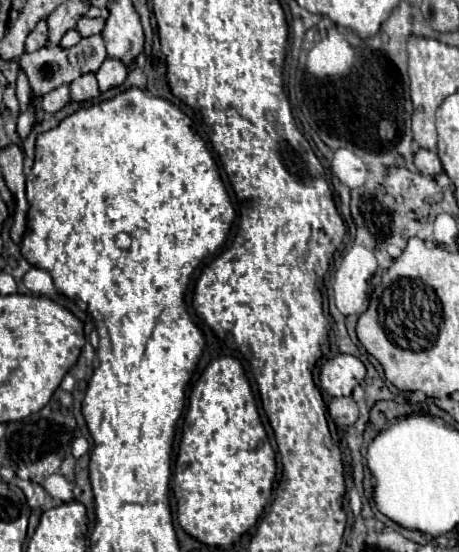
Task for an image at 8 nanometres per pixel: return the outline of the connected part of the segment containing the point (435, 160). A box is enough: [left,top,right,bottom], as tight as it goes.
[415,149,443,177]

